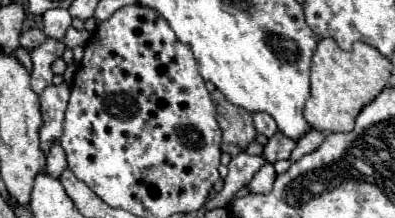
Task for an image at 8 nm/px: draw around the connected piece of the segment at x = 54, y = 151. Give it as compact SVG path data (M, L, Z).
M58 142L52 144L50 154L46 158L46 172L50 176L54 176L54 168L66 168L66 152L62 150L62 146Z

